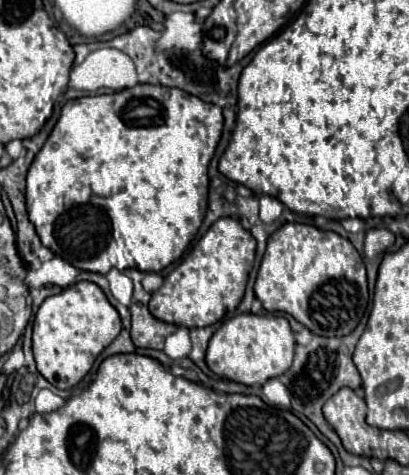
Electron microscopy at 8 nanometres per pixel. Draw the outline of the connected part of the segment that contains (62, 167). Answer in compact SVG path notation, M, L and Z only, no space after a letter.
M136 85L130 89L122 89L118 93L110 95L94 95L94 97L80 97L74 101L68 101L62 111L60 119L46 139L40 153L34 157L30 171L26 176L26 209L28 219L34 225L42 245L46 245L54 255L70 261L70 265L82 269L82 271L94 271L100 275L106 275L110 269L138 269L142 273L158 273L178 261L194 241L202 219L206 215L208 207L208 163L216 151L216 145L220 141L224 117L222 109L218 105L204 103L202 99L184 93L182 89L172 89L164 85Z

